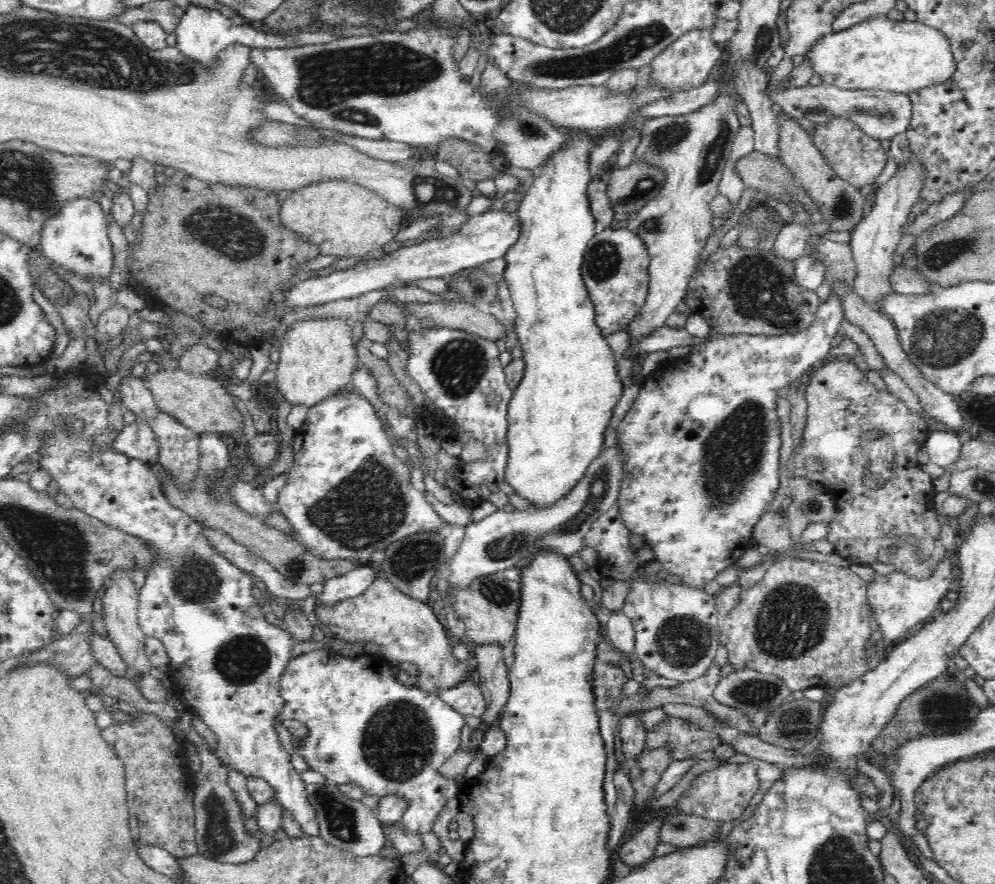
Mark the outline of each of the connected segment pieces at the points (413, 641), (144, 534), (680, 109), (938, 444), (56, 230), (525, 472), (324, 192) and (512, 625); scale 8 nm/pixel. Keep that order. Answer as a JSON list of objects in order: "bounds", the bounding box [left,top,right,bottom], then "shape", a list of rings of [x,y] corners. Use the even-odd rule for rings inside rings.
[{"bounds":[316,580,476,697],"shape":[[[386,580],[374,581],[362,594],[343,598],[327,606],[316,603],[317,620],[323,629],[331,630],[335,638],[345,642],[378,644],[381,657],[391,666],[412,662],[418,668],[414,686],[436,697],[444,690],[456,688],[460,682],[476,679],[473,659],[458,660],[452,654],[452,641],[447,629],[436,619],[433,608],[398,592]]]},{"bounds":[40,415,319,836],"shape":[[[60,415],[51,428],[51,435],[46,437],[44,435],[41,438],[40,452],[40,468],[46,473],[50,474],[51,480],[55,480],[58,483],[59,490],[64,492],[70,500],[72,500],[74,506],[86,514],[97,518],[110,526],[118,527],[119,529],[128,531],[132,535],[138,535],[138,537],[144,539],[156,553],[156,566],[154,570],[146,572],[145,584],[140,588],[138,596],[138,611],[137,621],[140,628],[146,636],[156,637],[161,640],[170,655],[170,667],[168,676],[176,680],[174,688],[180,690],[180,694],[184,696],[187,702],[187,710],[194,715],[198,714],[207,727],[216,734],[217,746],[213,748],[214,752],[220,756],[220,759],[224,761],[224,765],[228,768],[238,770],[242,772],[244,776],[249,777],[250,775],[258,775],[262,777],[276,789],[276,797],[278,801],[290,810],[293,815],[294,821],[300,826],[300,830],[304,835],[318,836],[319,835],[319,819],[317,814],[317,808],[312,806],[310,799],[308,799],[307,784],[302,780],[302,776],[294,769],[294,766],[290,763],[290,755],[283,750],[280,741],[278,740],[277,732],[275,732],[275,724],[277,714],[280,712],[283,700],[279,697],[279,678],[282,676],[282,671],[286,668],[288,661],[292,658],[291,646],[292,640],[290,634],[280,629],[276,625],[268,624],[263,617],[262,608],[257,604],[255,594],[257,592],[254,579],[250,577],[249,573],[240,570],[237,566],[234,566],[232,562],[226,560],[226,557],[220,556],[212,547],[208,544],[207,538],[201,533],[201,526],[191,518],[186,511],[180,510],[168,501],[166,495],[162,492],[161,481],[152,472],[149,465],[136,458],[131,458],[130,455],[114,449],[114,447],[105,447],[96,444],[94,440],[95,436],[82,434],[84,430],[85,422],[80,417],[66,417],[66,415]]]},{"bounds":[640,82,722,118],"shape":[[[719,82],[704,83],[696,88],[674,94],[670,100],[658,100],[646,106],[640,116],[654,118],[663,116],[680,116],[702,110],[708,104],[714,104],[722,94]]]},{"bounds":[924,432,962,470],"shape":[[[931,432],[924,447],[929,460],[945,470],[954,468],[960,460],[962,442],[954,432]]]},{"bounds":[41,198,114,282],"shape":[[[80,198],[64,204],[64,208],[60,208],[60,212],[50,218],[42,230],[41,251],[68,274],[88,281],[95,278],[99,282],[109,282],[114,268],[114,250],[108,238],[108,222],[104,215],[100,203],[93,200]]]},{"bounds":[503,130,624,508],"shape":[[[567,130],[564,134],[567,139],[529,178],[532,184],[528,183],[526,195],[516,211],[522,221],[522,234],[506,253],[508,266],[503,273],[517,312],[514,329],[525,361],[525,374],[508,408],[506,481],[534,508],[551,505],[568,494],[584,476],[590,462],[601,451],[604,432],[613,420],[613,410],[624,388],[613,351],[597,326],[594,303],[581,275],[587,246],[597,231],[588,195],[588,186],[593,181],[590,154],[597,147],[597,138],[591,131]]]},{"bounds":[279,180,404,258],"shape":[[[328,180],[322,184],[310,184],[308,189],[288,195],[280,205],[279,219],[283,228],[318,245],[322,255],[336,258],[381,249],[404,226],[401,210],[374,198],[370,190],[350,186],[348,182]]]},{"bounds":[451,571,522,648],"shape":[[[503,571],[478,578],[468,590],[452,592],[451,604],[465,622],[465,636],[477,646],[497,644],[499,648],[515,644],[518,614],[522,605],[522,583],[508,580]]]}]

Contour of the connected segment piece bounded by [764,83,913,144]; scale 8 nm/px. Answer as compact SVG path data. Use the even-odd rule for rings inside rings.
M832 84L829 85L807 85L801 87L788 87L783 91L764 90L765 96L770 99L772 104L780 104L780 108L792 117L806 118L813 124L828 124L832 118L843 118L849 120L858 127L866 137L872 140L879 140L881 143L890 144L892 139L905 134L910 127L913 116L913 104L909 93L882 90L882 89L845 89Z

